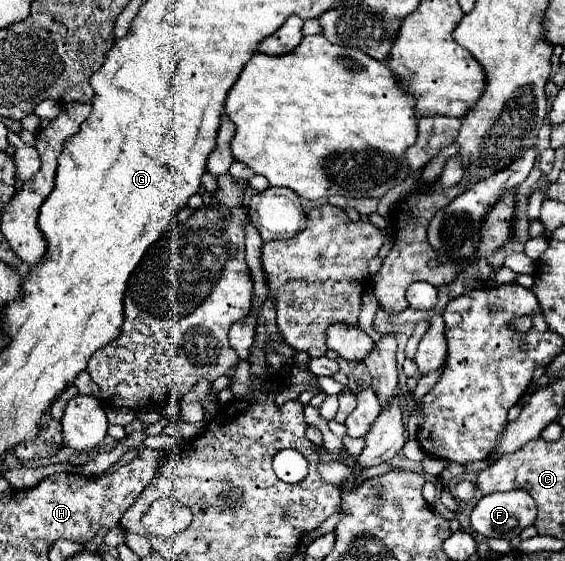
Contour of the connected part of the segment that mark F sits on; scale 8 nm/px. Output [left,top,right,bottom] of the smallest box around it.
[471,489,537,539]

